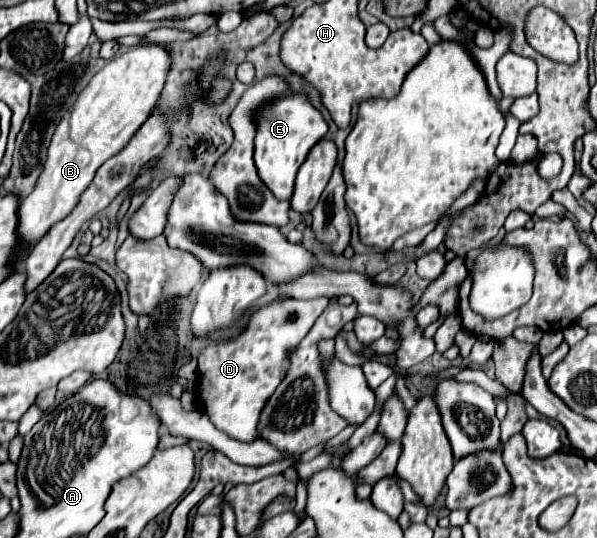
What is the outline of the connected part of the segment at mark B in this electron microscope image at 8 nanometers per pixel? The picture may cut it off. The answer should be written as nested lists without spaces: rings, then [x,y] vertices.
[[[161,45],[135,47],[113,57],[79,93],[75,105],[63,115],[53,133],[47,161],[35,189],[19,203],[17,233],[19,243],[23,243],[21,251],[25,251],[21,255],[27,257],[39,239],[43,239],[57,221],[77,207],[79,197],[91,185],[95,171],[109,157],[119,153],[133,133],[145,123],[163,89],[167,69],[169,57]]]

